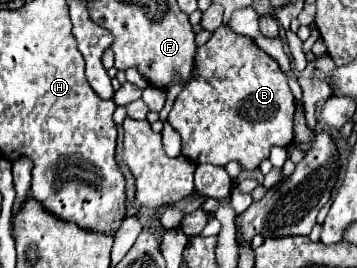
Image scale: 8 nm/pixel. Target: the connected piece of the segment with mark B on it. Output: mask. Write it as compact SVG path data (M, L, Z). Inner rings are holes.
M221 25L211 39L197 49L193 77L175 99L167 121L181 135L181 153L193 163L211 163L223 167L229 161L237 161L241 169L253 171L263 159L269 157L271 147L287 147L293 143L293 115L293 93L285 73L279 69L279 63L261 51L251 37L231 31L229 25Z

